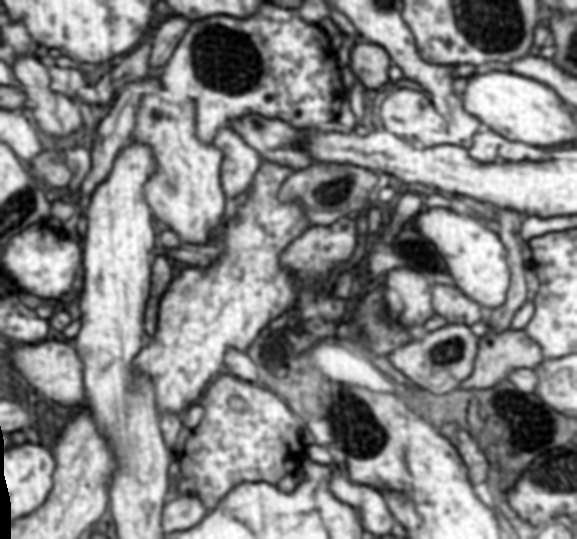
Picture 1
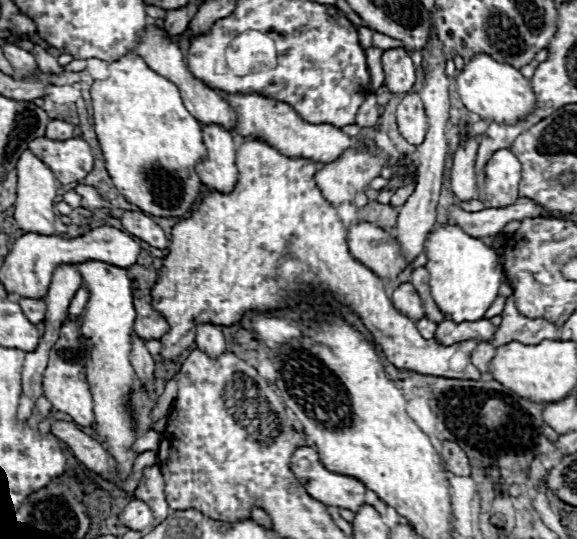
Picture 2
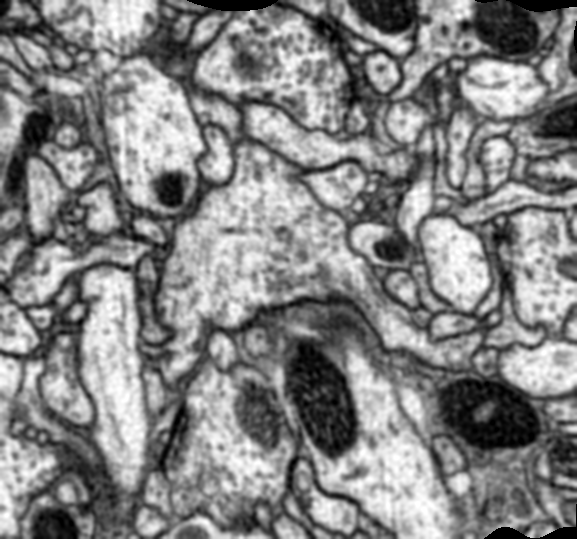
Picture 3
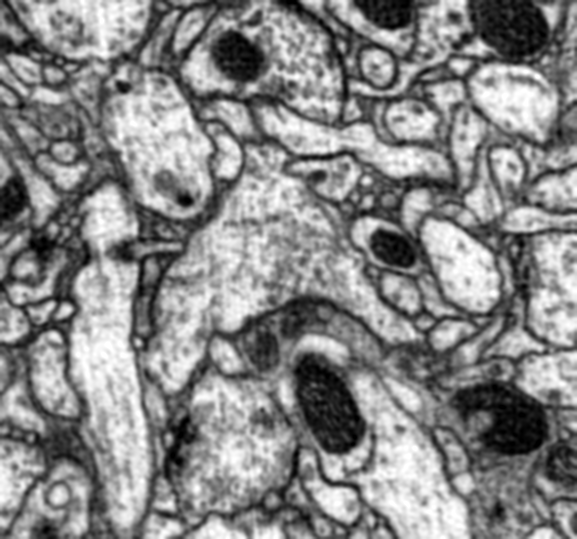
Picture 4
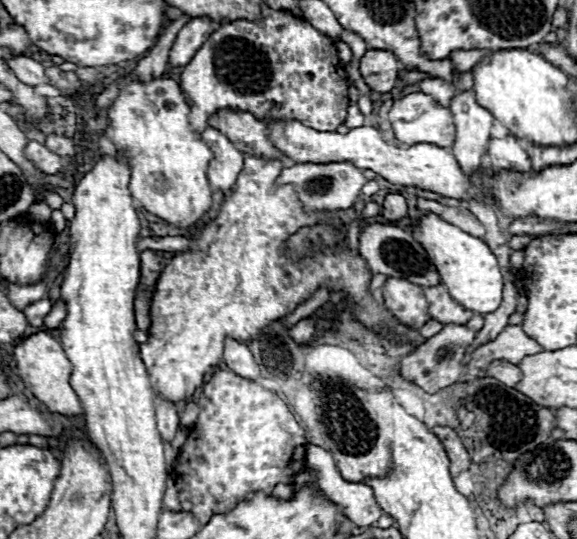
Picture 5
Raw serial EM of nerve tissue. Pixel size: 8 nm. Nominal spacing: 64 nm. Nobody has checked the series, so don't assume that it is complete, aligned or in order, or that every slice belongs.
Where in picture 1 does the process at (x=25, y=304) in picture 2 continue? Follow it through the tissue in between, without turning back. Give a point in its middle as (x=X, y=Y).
(x=60, y=320)

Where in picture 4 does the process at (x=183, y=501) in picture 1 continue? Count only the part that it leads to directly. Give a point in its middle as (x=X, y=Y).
(x=159, y=528)

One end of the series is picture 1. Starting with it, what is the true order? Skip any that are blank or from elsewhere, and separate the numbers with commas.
1, 5, 4, 3, 2

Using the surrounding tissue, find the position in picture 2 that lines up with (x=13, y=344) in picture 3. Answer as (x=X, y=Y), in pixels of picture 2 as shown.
(x=11, y=339)

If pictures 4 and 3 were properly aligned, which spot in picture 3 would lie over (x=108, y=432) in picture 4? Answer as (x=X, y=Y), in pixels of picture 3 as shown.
(x=111, y=432)

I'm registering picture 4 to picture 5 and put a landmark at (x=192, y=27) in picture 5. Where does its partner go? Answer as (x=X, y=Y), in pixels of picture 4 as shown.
(x=186, y=20)

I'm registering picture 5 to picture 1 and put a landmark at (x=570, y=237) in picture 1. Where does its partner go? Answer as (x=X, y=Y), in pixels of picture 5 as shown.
(x=561, y=248)

